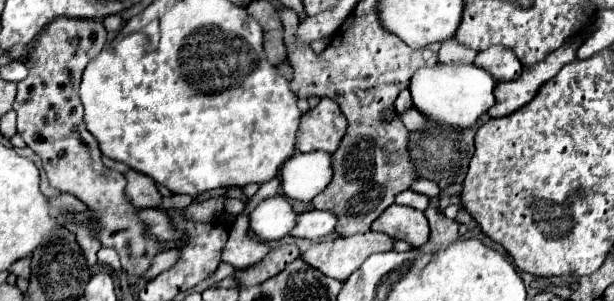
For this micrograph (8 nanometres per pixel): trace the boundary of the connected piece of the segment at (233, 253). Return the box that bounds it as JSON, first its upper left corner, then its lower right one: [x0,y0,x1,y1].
[220,216,268,270]

